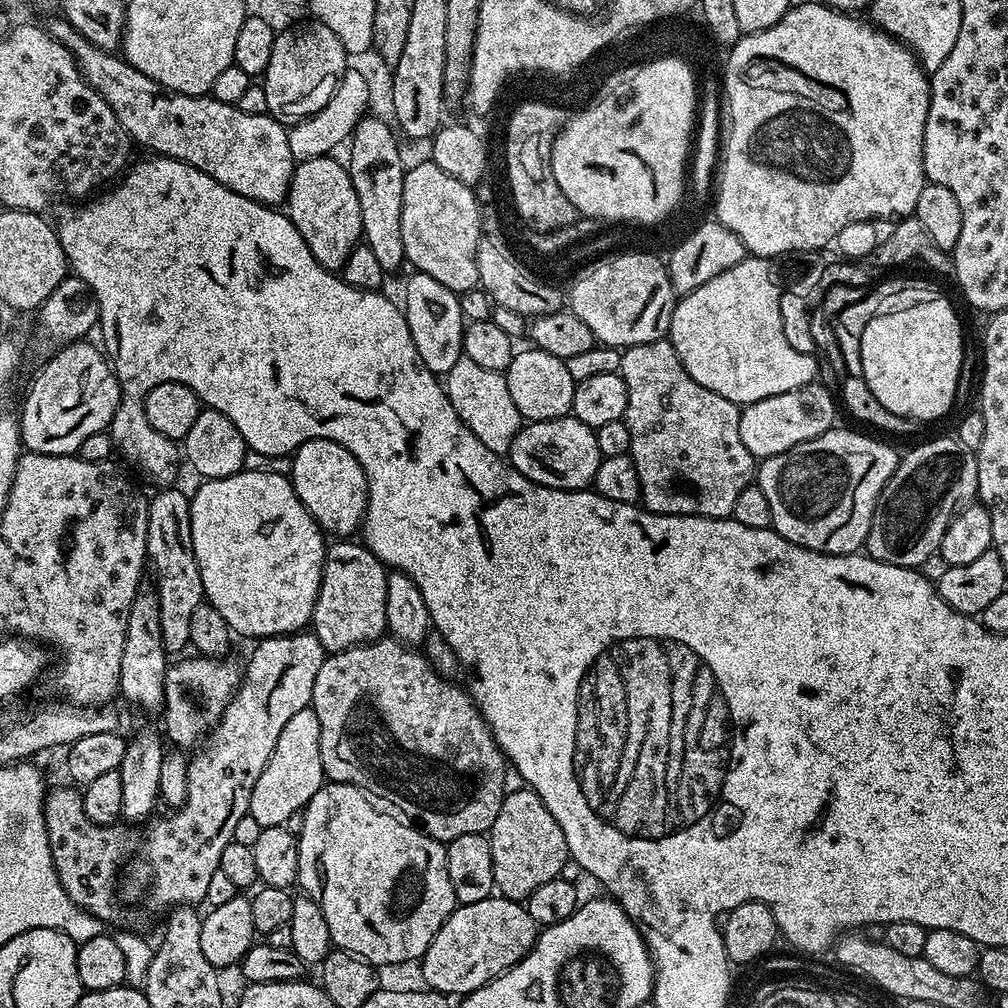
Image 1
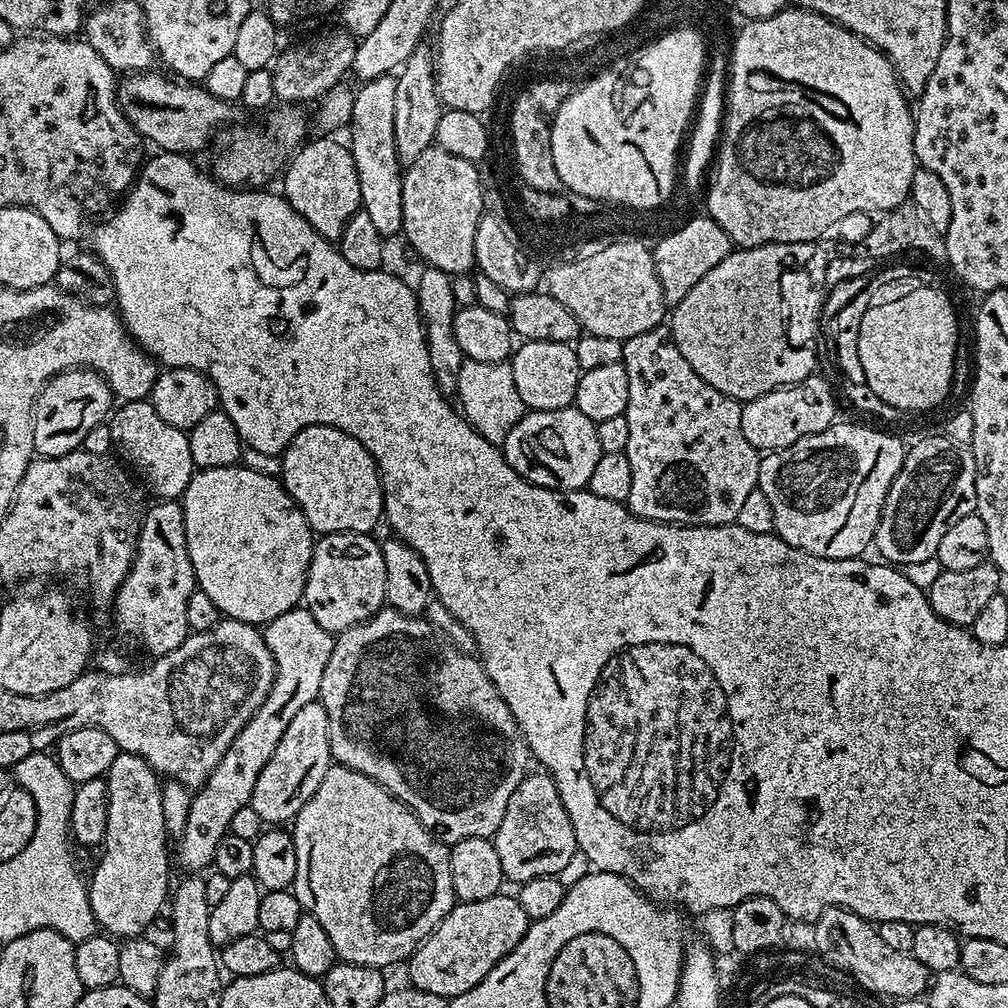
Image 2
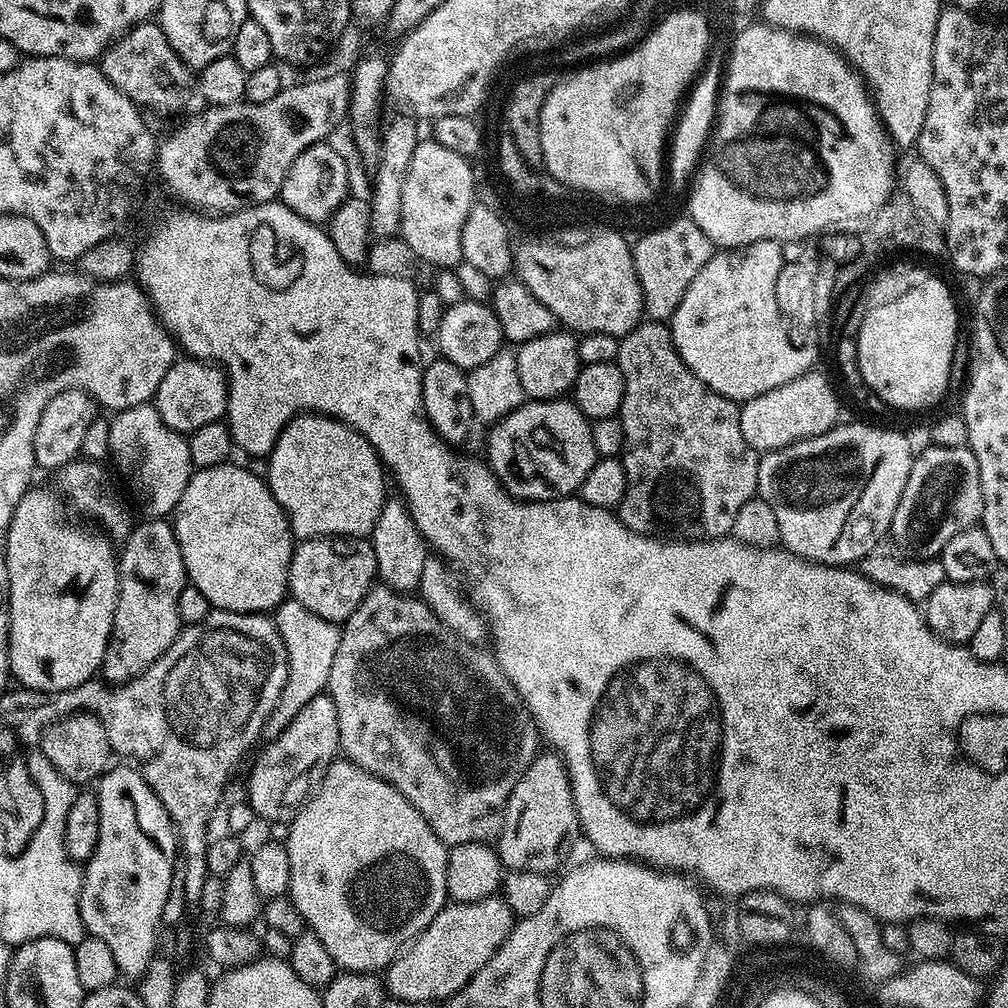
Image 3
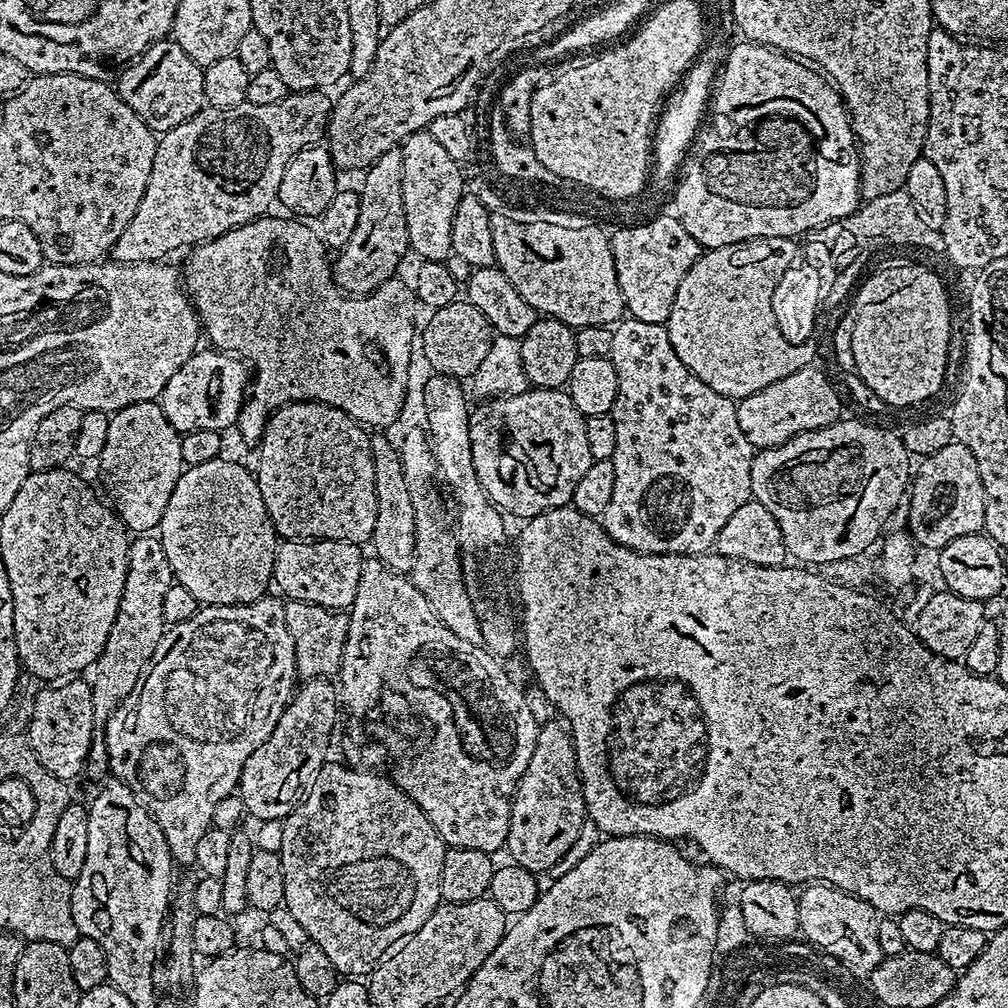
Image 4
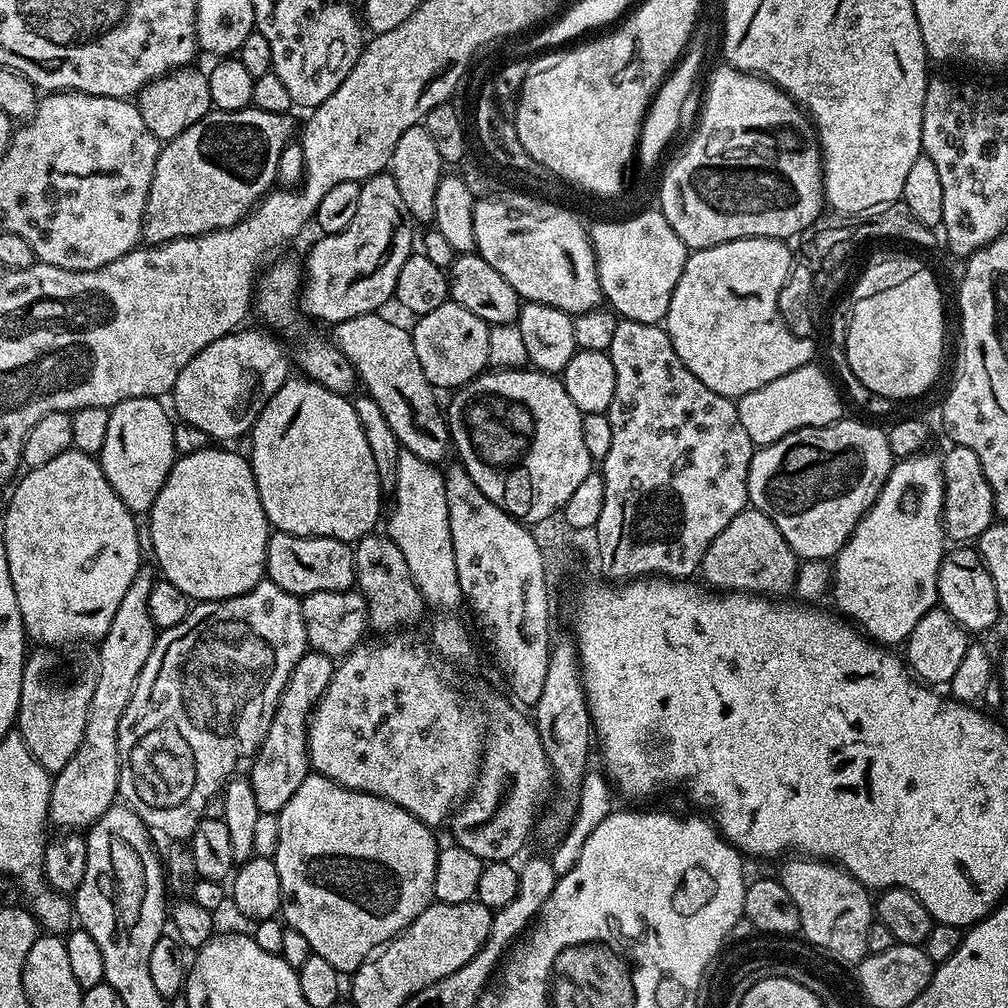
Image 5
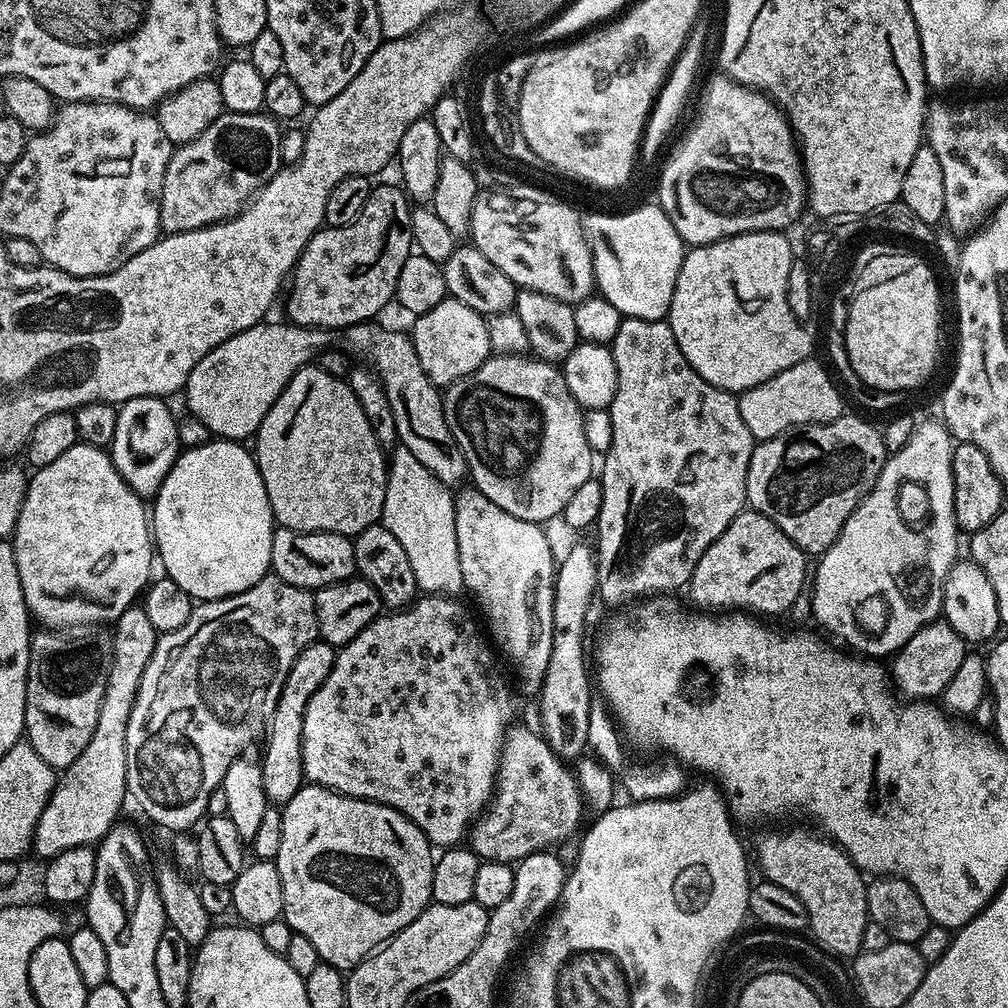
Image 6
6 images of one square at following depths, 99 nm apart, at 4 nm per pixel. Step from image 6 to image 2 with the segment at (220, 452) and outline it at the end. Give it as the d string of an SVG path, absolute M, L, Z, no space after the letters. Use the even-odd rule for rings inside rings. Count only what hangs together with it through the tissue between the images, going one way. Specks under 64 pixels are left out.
M233 466L231 468L206 468L197 471L192 480L186 486L182 495L184 506L184 521L186 522L186 546L190 554L190 562L194 566L194 574L199 591L204 592L210 602L229 620L237 620L242 624L253 626L263 626L271 623L282 614L286 614L292 608L297 607L304 598L304 583L306 582L306 573L310 566L312 549L314 547L314 533L308 527L306 518L302 510L290 498L290 494L285 490L283 483L275 475L267 476L264 472L255 472L252 468L240 468Z

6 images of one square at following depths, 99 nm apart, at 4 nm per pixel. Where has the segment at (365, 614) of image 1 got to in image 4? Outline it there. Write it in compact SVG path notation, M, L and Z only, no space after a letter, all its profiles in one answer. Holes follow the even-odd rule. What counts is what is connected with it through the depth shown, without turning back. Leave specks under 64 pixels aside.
M291 538L285 539L283 542L277 543L276 545L276 557L274 558L274 570L272 571L272 579L275 587L281 588L285 592L283 595L288 600L301 600L302 602L310 602L311 604L317 604L318 606L326 606L327 608L335 608L337 610L348 610L351 609L352 603L354 602L354 594L358 594L358 574L362 574L362 566L364 565L366 556L362 551L361 545L351 544L345 540L314 540L311 542L301 542L299 540L293 540Z

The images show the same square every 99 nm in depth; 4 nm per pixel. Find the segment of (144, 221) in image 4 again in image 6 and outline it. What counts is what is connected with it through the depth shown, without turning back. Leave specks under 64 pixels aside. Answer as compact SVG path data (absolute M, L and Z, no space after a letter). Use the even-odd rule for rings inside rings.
M238 112L221 114L213 124L206 126L206 130L202 130L202 134L198 134L198 138L194 138L188 144L179 145L173 151L176 153L169 158L168 165L164 168L164 181L161 184L159 181L158 184L160 226L165 233L189 232L206 224L215 224L233 215L237 205L247 201L250 193L260 186L266 176L264 167L268 165L264 155L264 144L268 144L268 140L278 140L277 121L262 115L264 114Z

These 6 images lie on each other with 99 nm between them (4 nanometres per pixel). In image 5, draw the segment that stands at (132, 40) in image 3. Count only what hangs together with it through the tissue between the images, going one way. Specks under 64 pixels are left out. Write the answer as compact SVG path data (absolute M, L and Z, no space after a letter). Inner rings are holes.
M179 66L157 76L148 81L135 97L134 103L142 114L142 122L146 122L148 130L161 142L173 140L182 134L182 130L207 116L212 108L208 77L203 71L192 67Z

